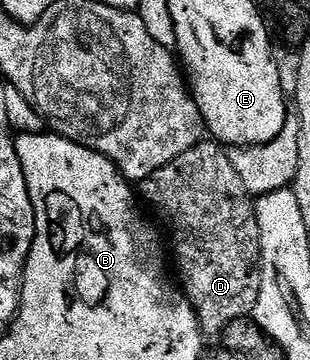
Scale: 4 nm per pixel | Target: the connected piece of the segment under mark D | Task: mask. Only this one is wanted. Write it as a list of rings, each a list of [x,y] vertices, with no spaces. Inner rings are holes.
[[[212,139],[199,141],[197,145],[190,147],[190,151],[178,155],[178,159],[166,163],[166,167],[154,171],[154,175],[150,175],[146,180],[139,182],[138,193],[143,200],[145,197],[160,212],[161,219],[168,224],[168,229],[172,232],[172,245],[170,241],[170,249],[171,252],[172,249],[176,252],[176,269],[180,272],[178,281],[184,290],[184,296],[192,304],[192,310],[196,312],[196,318],[198,319],[200,328],[204,330],[205,334],[223,334],[224,328],[231,321],[249,316],[255,310],[256,304],[258,303],[258,295],[260,294],[260,270],[262,268],[260,264],[260,228],[258,227],[258,219],[256,218],[254,198],[252,194],[246,191],[246,187],[242,187],[242,179],[238,179],[238,171],[234,171],[234,163],[230,163],[225,146]]]

